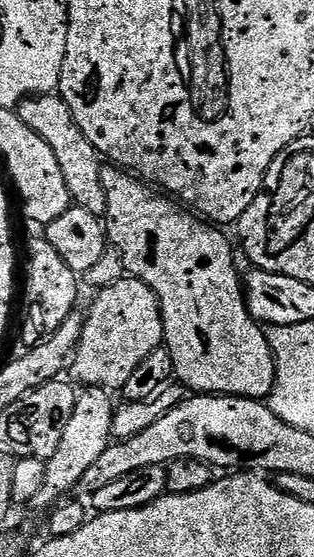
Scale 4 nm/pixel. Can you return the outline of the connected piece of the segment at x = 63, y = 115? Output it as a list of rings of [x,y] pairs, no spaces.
[[[57,93],[35,95],[22,100],[16,110],[20,121],[24,121],[24,125],[28,125],[28,129],[32,129],[32,133],[44,137],[44,141],[48,141],[52,153],[56,153],[56,161],[60,165],[61,172],[64,173],[64,182],[68,185],[68,193],[73,206],[88,209],[88,213],[99,217],[105,216],[106,194],[102,180],[104,160],[92,145],[92,141],[88,141],[88,137],[84,137],[80,125],[76,125],[68,105],[61,95]]]

